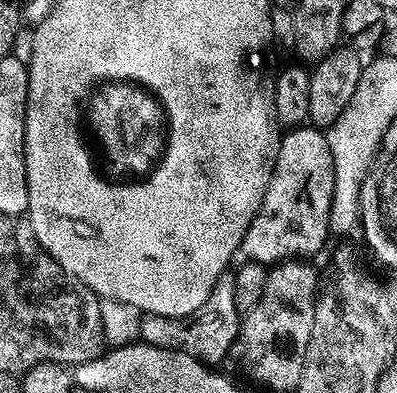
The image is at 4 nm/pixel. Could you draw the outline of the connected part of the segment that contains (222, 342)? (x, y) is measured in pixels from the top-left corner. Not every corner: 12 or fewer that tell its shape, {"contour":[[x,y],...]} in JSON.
{"contour":[[227,273],[185,319],[143,314],[138,338],[207,365],[233,352],[240,312]]}

